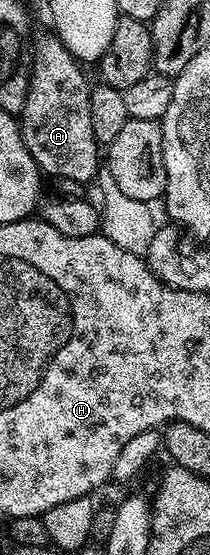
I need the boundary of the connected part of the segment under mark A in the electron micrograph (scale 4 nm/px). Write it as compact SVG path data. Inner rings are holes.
M51 31L44 32L35 37L32 49L32 77L26 102L18 114L20 135L26 142L34 162L41 173L52 176L61 176L64 180L95 181L97 168L102 164L102 148L94 138L94 126L90 126L90 83L84 77L81 61L66 50L59 36Z

